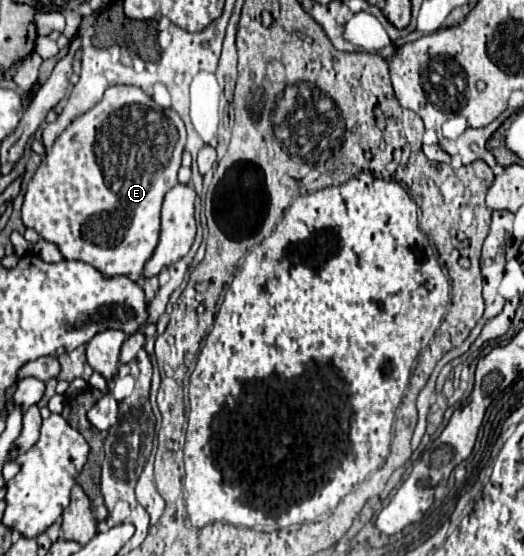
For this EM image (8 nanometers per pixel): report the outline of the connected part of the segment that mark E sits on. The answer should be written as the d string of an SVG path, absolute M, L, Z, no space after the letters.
M110 87L104 101L74 119L42 159L24 195L22 221L44 241L58 245L64 259L90 263L106 277L134 275L136 279L158 245L162 199L178 183L184 145L186 129L174 109L170 109L170 121L164 121L164 113L142 89Z

